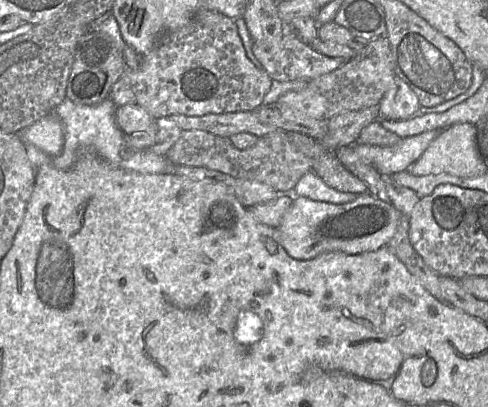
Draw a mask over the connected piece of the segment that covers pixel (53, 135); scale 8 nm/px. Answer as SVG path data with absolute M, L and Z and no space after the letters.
M54 111L45 114L16 134L23 143L34 145L50 157L57 157L63 152L64 127Z

